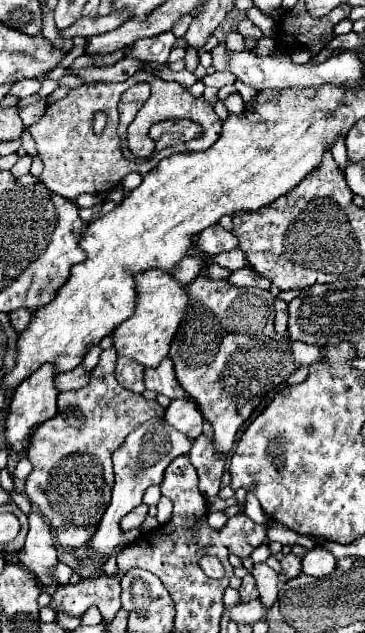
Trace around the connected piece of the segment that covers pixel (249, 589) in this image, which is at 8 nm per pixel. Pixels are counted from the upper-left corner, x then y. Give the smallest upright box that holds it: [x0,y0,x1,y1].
[239,574,259,602]

